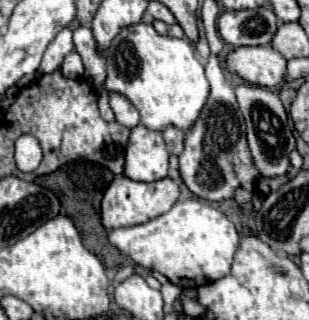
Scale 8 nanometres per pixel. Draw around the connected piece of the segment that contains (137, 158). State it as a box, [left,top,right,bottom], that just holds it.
[125,125,169,181]

